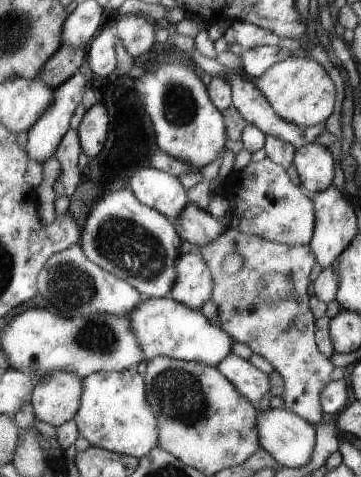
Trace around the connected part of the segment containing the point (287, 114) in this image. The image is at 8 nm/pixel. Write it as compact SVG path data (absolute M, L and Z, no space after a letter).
M287 58L277 65L271 66L268 72L264 73L261 77L250 78L250 80L270 101L273 109L288 122L297 124L298 126L311 127L325 123L334 114L334 108L336 108L336 86L332 82L330 74L324 70L324 66L312 58Z

